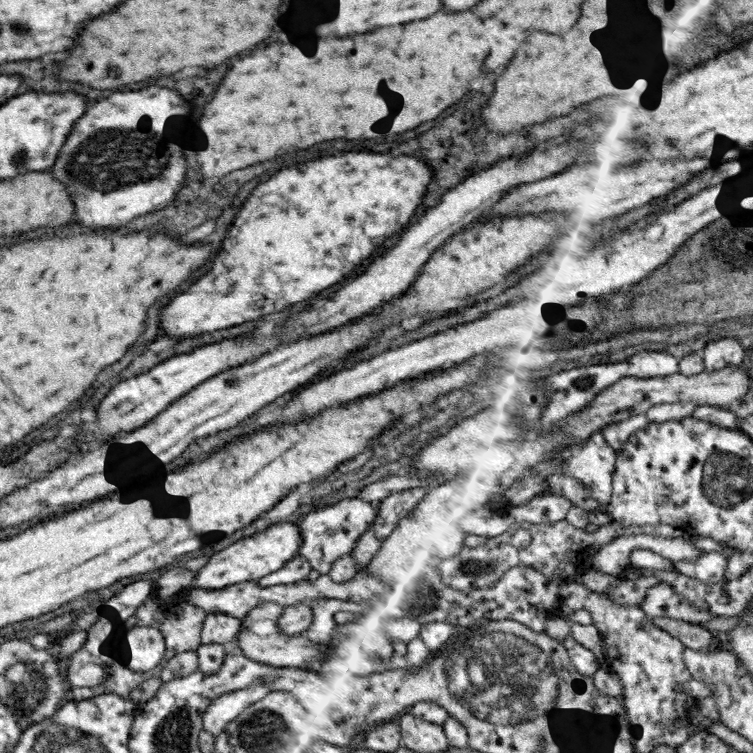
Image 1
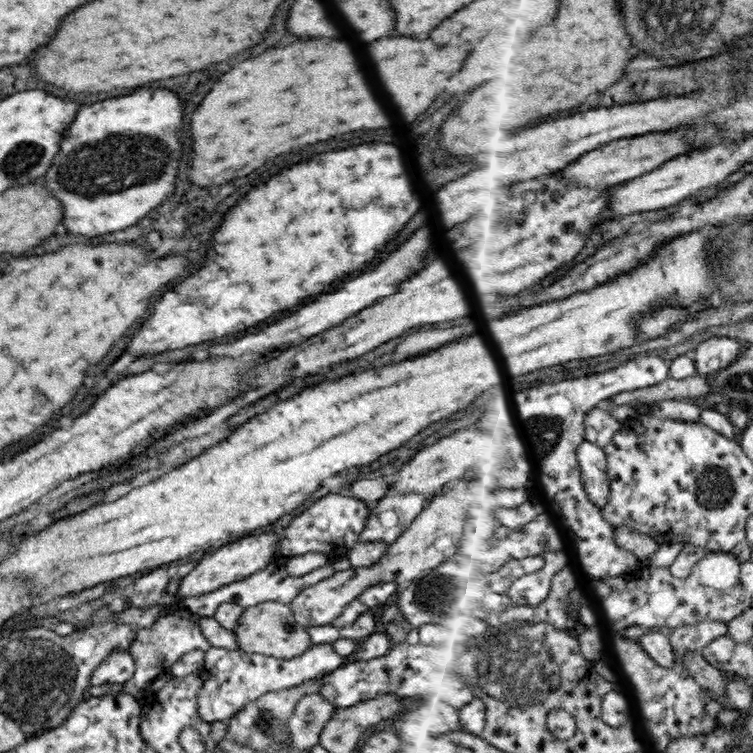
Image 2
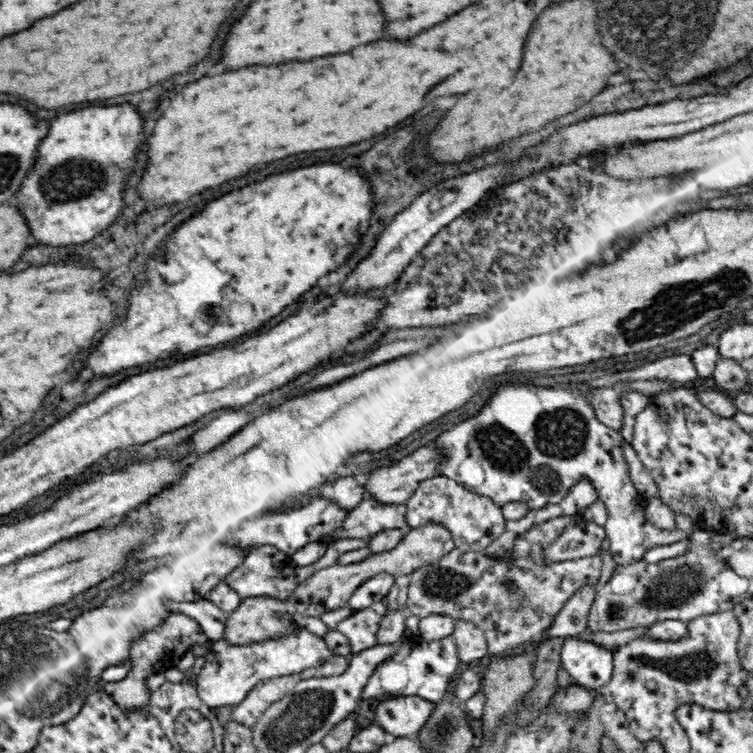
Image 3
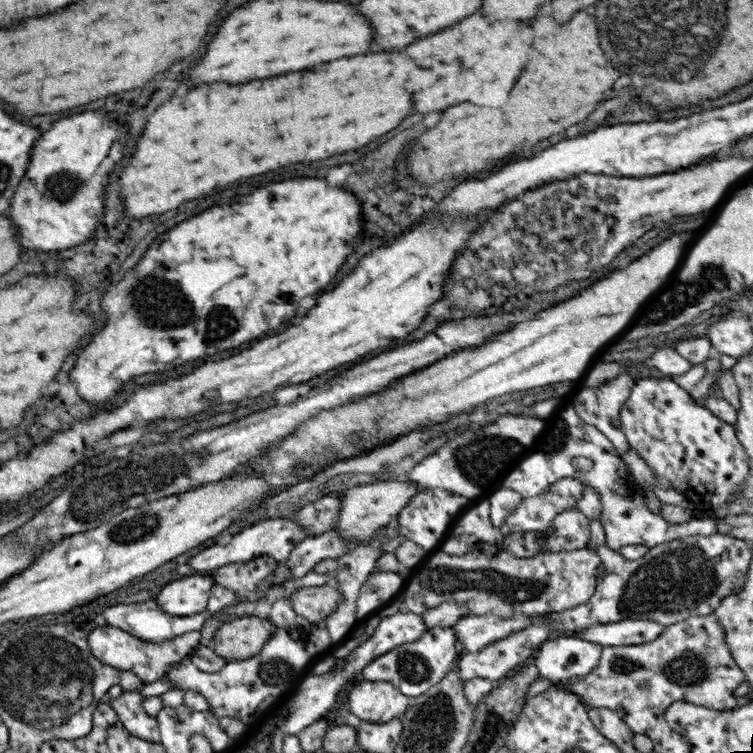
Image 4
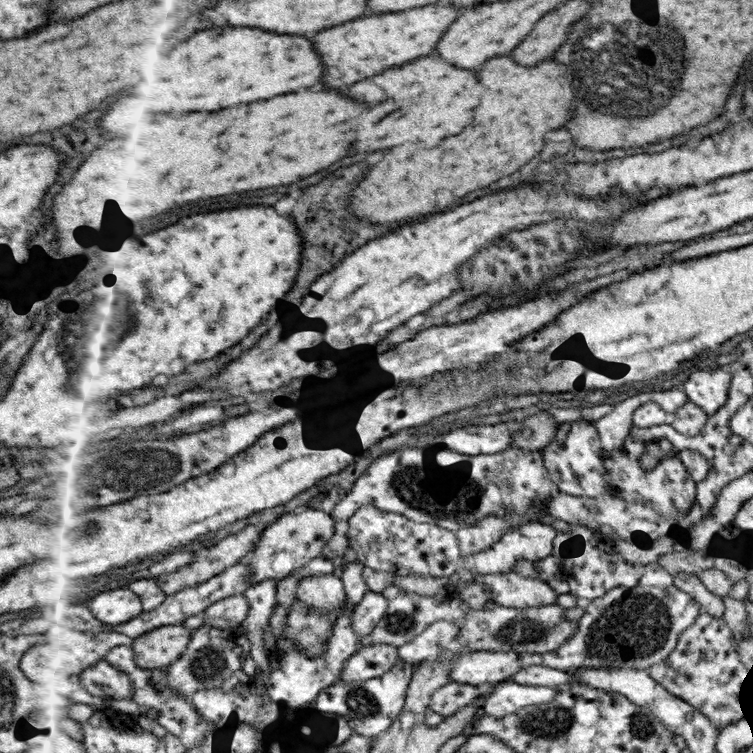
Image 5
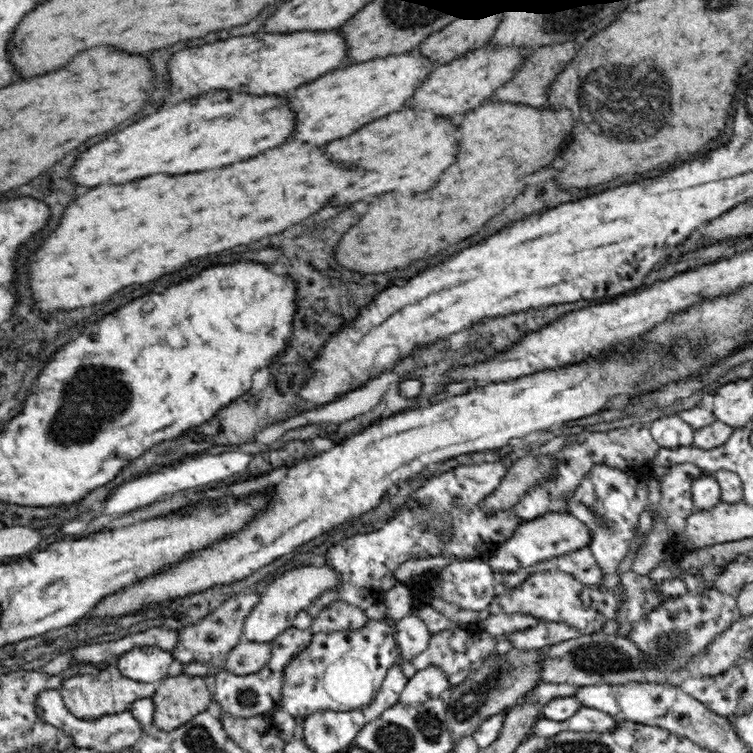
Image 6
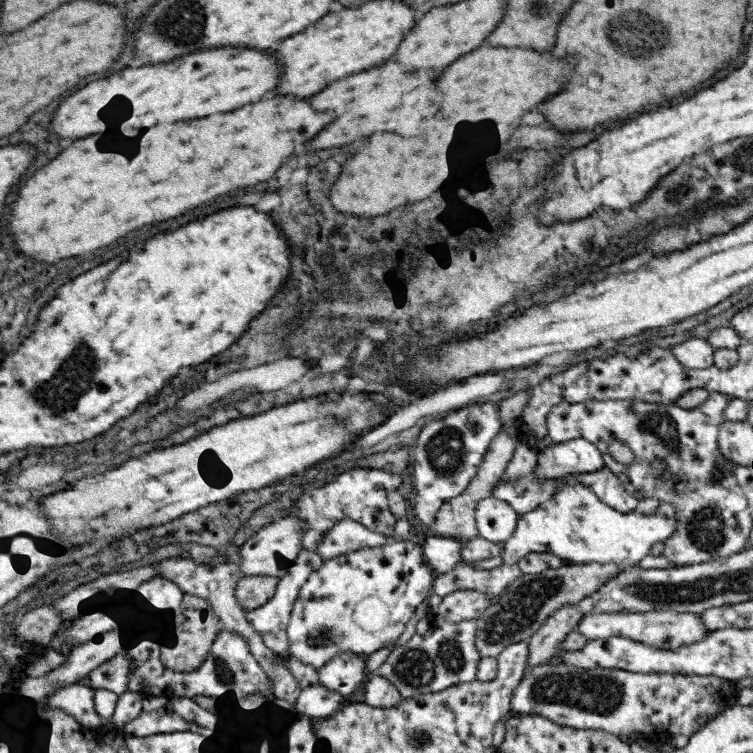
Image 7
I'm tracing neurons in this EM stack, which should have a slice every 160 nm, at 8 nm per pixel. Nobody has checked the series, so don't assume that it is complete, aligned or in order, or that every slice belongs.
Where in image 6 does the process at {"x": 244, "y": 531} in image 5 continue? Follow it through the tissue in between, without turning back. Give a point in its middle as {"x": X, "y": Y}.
{"x": 207, "y": 641}

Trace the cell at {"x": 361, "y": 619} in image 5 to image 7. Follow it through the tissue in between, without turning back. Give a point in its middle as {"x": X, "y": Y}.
{"x": 440, "y": 553}

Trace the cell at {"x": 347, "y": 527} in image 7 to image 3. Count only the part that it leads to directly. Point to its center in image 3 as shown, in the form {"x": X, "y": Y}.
{"x": 374, "y": 590}

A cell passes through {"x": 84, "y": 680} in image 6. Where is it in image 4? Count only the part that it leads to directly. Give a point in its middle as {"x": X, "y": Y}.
{"x": 147, "y": 661}

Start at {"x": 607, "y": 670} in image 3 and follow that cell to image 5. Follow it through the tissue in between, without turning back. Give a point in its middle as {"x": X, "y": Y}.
{"x": 506, "y": 697}

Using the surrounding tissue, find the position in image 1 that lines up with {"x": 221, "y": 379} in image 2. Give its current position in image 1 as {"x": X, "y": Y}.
{"x": 209, "y": 385}

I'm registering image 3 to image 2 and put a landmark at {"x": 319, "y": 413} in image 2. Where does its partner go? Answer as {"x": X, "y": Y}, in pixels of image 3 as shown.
{"x": 302, "y": 418}

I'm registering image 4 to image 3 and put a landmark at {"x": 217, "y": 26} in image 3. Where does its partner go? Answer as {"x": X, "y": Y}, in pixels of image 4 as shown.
{"x": 226, "y": 23}

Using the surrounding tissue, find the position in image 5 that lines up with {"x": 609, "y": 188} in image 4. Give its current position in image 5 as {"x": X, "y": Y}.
{"x": 570, "y": 219}

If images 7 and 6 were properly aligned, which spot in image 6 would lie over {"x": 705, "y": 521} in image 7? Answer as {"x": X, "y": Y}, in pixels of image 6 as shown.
{"x": 685, "y": 593}

